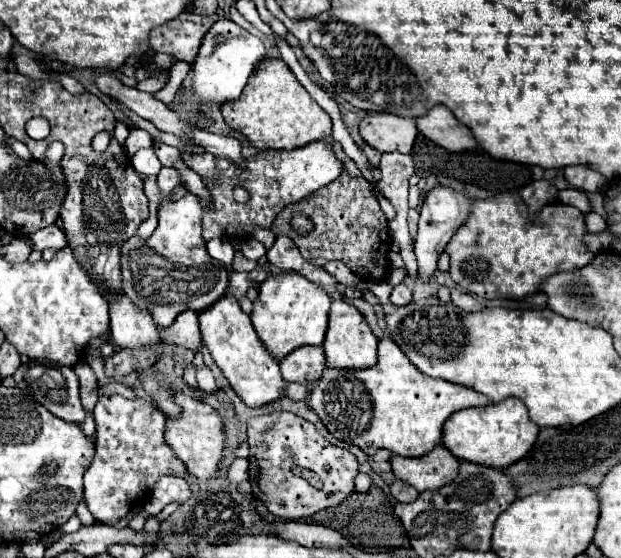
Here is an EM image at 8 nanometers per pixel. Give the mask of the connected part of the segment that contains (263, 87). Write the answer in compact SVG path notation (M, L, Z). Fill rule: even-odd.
M267 58L247 82L243 96L221 108L223 118L229 128L239 130L257 148L277 148L293 150L303 144L325 140L331 136L329 114L309 96L309 92L299 84L291 68L281 58Z

